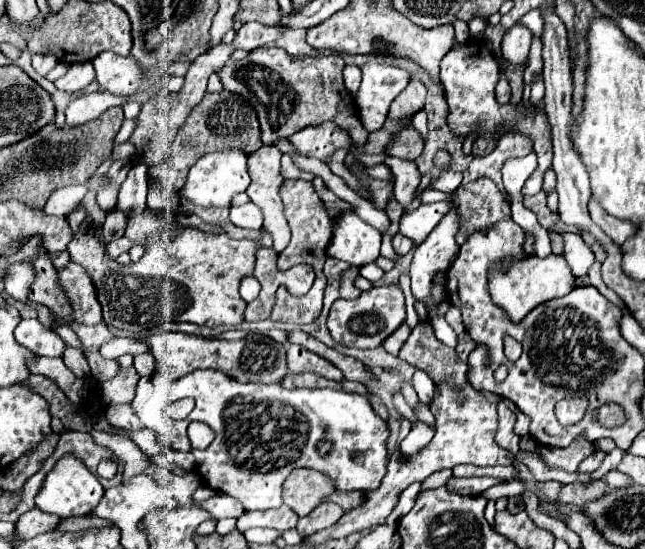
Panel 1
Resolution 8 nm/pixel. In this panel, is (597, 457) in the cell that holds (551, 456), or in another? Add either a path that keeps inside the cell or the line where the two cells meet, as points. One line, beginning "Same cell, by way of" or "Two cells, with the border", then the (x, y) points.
Two cells, with the border (577, 472), (577, 467), (579, 466), (579, 463), (581, 463), (581, 461), (583, 461), (583, 459), (586, 459), (589, 455), (592, 455), (593, 450)

